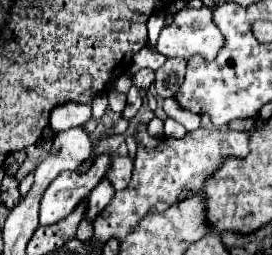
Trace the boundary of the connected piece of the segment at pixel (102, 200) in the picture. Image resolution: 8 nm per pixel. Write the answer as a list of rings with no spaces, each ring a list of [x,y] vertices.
[[[102,180],[92,192],[90,192],[90,198],[88,198],[88,218],[92,220],[94,216],[98,216],[104,206],[108,206],[108,202],[112,200],[114,196],[114,186],[108,182],[108,180]]]

